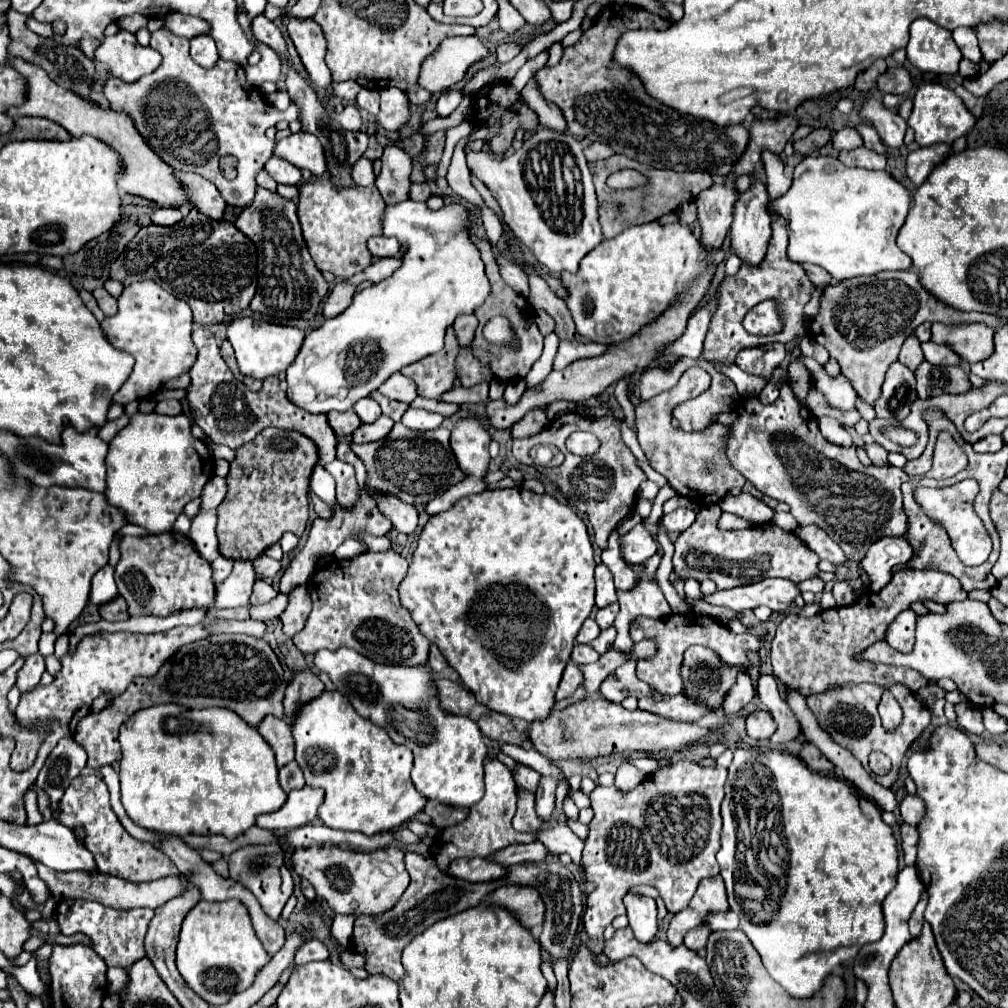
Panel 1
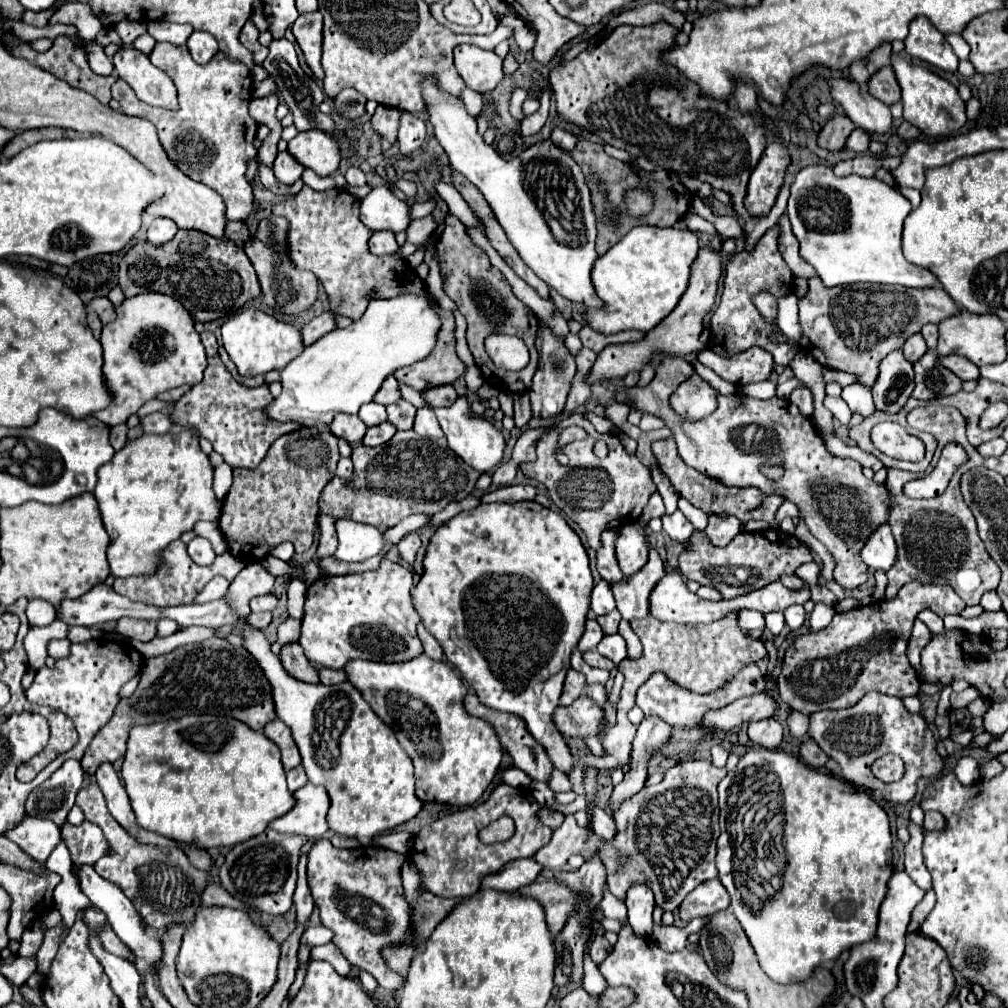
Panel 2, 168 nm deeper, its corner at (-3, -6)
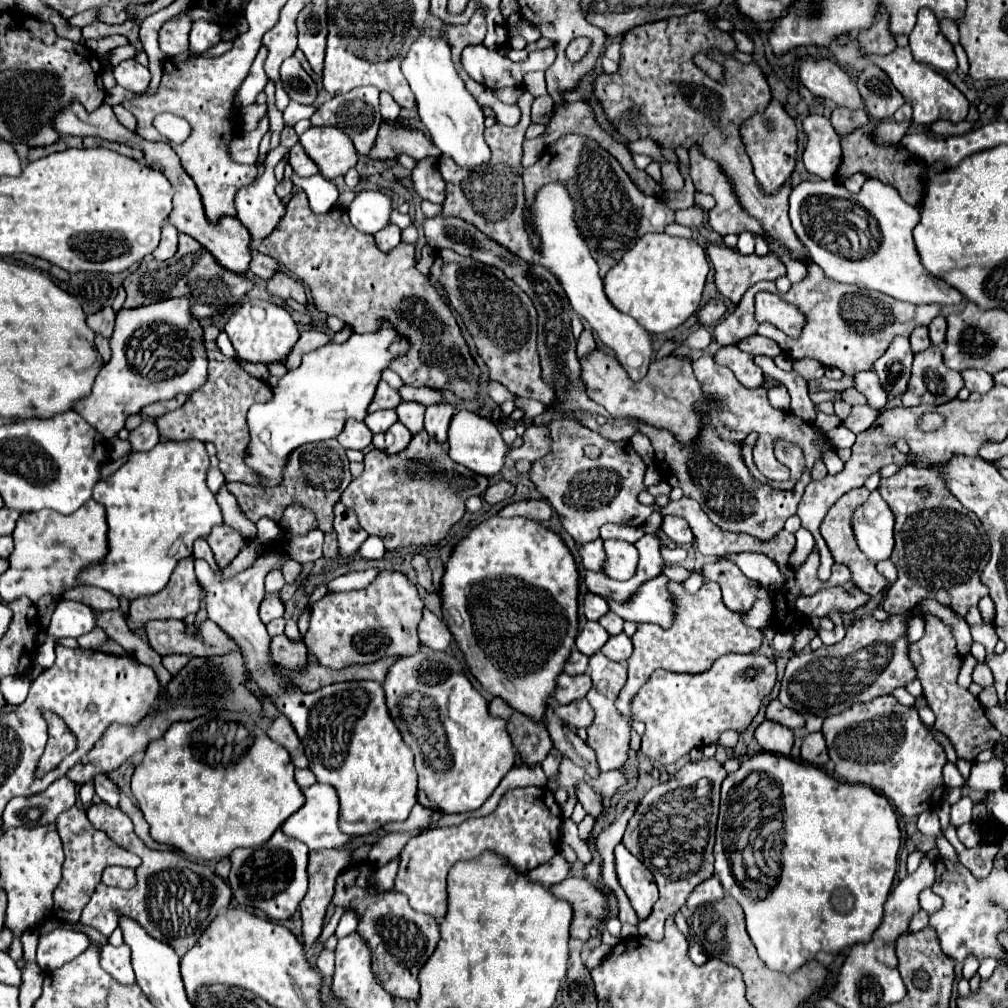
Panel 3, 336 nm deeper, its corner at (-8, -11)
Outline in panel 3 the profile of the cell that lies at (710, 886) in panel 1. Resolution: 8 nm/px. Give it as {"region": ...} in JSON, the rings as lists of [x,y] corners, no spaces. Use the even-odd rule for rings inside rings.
{"region":[[[710,877],[692,891],[692,895],[686,901],[686,907],[690,911],[696,911],[696,907],[700,907],[700,905],[714,903],[714,901],[720,901],[720,899],[724,899],[724,889],[720,887],[720,881],[716,877]]]}

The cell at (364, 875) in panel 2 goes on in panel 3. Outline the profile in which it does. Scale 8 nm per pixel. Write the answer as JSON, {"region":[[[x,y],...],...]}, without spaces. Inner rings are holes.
{"region":[[[362,861],[342,871],[336,879],[336,891],[332,897],[334,907],[344,907],[346,911],[356,911],[360,915],[360,923],[356,933],[372,947],[372,971],[378,983],[392,997],[400,999],[418,999],[418,973],[428,957],[434,953],[438,935],[438,923],[432,915],[416,913],[408,905],[408,897],[396,891],[378,891],[370,893],[368,889],[374,885],[376,867],[370,861]]]}

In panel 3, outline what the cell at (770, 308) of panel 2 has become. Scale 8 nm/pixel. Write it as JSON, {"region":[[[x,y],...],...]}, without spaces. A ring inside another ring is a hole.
{"region":[[[810,263],[806,279],[794,283],[788,293],[780,295],[786,303],[798,307],[806,317],[800,337],[790,337],[772,323],[756,323],[754,295],[758,291],[770,291],[780,295],[774,281],[760,281],[754,287],[750,287],[744,293],[738,307],[734,309],[734,313],[730,313],[724,321],[720,321],[714,327],[714,339],[718,345],[736,345],[742,339],[758,333],[774,339],[780,345],[780,349],[792,359],[812,357],[820,361],[824,367],[838,367],[844,375],[854,375],[858,371],[872,369],[876,359],[884,355],[884,351],[890,347],[896,335],[910,337],[910,333],[916,327],[928,327],[936,315],[942,315],[942,307],[936,305],[914,305],[908,301],[892,299],[884,293],[834,283],[824,277],[824,273],[816,263]]]}

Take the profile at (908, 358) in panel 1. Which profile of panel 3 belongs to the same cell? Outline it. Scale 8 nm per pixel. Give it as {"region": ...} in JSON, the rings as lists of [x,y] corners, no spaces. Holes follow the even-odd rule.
{"region":[[[918,327],[914,329],[914,333],[910,335],[910,345],[912,345],[912,353],[920,353],[926,351],[932,343],[928,337],[928,327]]]}

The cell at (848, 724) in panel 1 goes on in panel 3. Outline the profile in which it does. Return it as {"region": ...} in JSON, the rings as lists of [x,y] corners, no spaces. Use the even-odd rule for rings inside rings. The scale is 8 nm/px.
{"region":[[[884,695],[870,703],[854,705],[838,715],[830,715],[824,719],[822,735],[828,745],[828,755],[834,761],[834,771],[838,779],[846,783],[862,783],[874,787],[878,793],[886,795],[894,807],[904,817],[920,815],[922,811],[934,809],[944,797],[944,779],[942,767],[946,763],[946,753],[940,743],[928,733],[926,725],[920,721],[918,711],[914,707],[900,705],[892,695]]]}

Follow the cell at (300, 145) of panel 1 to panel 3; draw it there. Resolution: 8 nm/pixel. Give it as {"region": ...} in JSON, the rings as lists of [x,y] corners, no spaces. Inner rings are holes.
{"region":[[[310,127],[300,135],[306,155],[318,165],[324,179],[342,177],[358,161],[358,153],[344,131],[336,127]]]}

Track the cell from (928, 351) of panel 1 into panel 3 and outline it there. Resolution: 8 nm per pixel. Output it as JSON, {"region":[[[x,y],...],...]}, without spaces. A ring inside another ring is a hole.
{"region":[[[964,369],[960,375],[962,375],[962,379],[966,383],[966,389],[970,393],[974,393],[974,391],[976,393],[986,393],[994,385],[992,375],[988,375],[986,371],[980,371],[980,369]]]}

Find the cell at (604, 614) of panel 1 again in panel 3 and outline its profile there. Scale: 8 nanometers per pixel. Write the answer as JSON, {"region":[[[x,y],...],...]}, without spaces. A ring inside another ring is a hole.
{"region":[[[606,613],[602,619],[600,619],[600,625],[610,633],[610,635],[618,635],[618,633],[622,633],[622,625],[624,625],[624,621],[616,615],[616,613]]]}

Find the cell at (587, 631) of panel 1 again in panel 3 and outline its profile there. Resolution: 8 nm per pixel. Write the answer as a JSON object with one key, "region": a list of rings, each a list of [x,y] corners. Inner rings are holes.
{"region":[[[588,621],[584,625],[584,629],[576,637],[576,649],[582,651],[586,657],[590,657],[590,655],[598,653],[604,647],[604,643],[608,641],[608,637],[610,635],[604,631],[604,627],[600,623]]]}

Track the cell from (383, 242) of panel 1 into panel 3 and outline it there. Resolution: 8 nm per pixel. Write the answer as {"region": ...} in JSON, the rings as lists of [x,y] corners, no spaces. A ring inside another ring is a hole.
{"region":[[[388,225],[388,227],[384,227],[384,229],[378,231],[374,237],[376,237],[376,245],[378,245],[378,249],[384,251],[384,253],[388,253],[388,251],[392,251],[394,247],[400,245],[400,229],[398,229],[396,225]]]}

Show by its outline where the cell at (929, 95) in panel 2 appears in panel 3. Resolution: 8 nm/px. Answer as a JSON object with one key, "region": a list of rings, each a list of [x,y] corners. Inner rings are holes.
{"region":[[[896,47],[890,55],[878,57],[878,55],[868,55],[868,61],[872,61],[874,65],[878,65],[880,69],[884,69],[888,73],[888,77],[892,79],[894,87],[902,93],[902,97],[906,99],[906,103],[912,105],[914,109],[914,123],[916,125],[930,125],[938,119],[944,121],[952,121],[952,123],[960,123],[966,119],[968,115],[968,99],[948,81],[944,79],[938,71],[934,71],[932,67],[924,65],[924,63],[916,63],[912,59],[912,53],[908,47]]]}

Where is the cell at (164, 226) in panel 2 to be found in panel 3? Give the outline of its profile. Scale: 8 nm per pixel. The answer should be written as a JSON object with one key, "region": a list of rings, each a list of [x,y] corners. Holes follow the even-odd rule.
{"region":[[[164,223],[164,227],[162,227],[162,239],[160,239],[160,243],[158,243],[158,247],[156,247],[156,251],[152,255],[158,261],[166,261],[166,259],[174,257],[176,249],[178,249],[178,231],[176,231],[174,225]]]}

